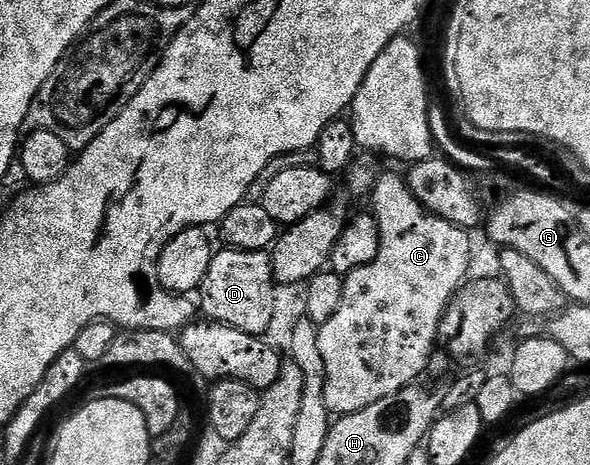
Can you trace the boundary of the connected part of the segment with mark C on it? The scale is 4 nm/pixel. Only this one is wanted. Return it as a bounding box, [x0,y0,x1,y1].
[317,172,473,415]

